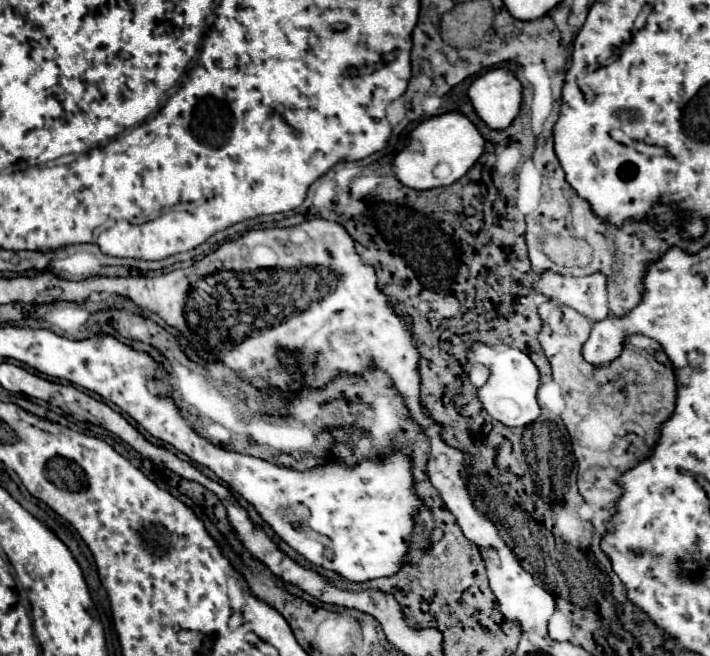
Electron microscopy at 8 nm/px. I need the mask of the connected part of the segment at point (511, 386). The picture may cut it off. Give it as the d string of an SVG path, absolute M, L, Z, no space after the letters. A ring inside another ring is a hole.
M472 342L466 352L466 360L478 360L478 362L490 362L490 368L484 364L472 364L468 370L468 378L474 386L482 386L476 390L482 408L498 422L506 426L528 426L540 416L540 406L536 402L536 390L540 384L540 374L534 366L534 362L520 352L518 348L492 348L484 342ZM490 376L490 382L488 382Z

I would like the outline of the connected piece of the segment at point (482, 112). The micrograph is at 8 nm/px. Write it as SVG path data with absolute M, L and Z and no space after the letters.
M494 68L478 76L470 88L468 98L480 116L492 130L504 130L520 112L522 86L518 78L502 68Z

